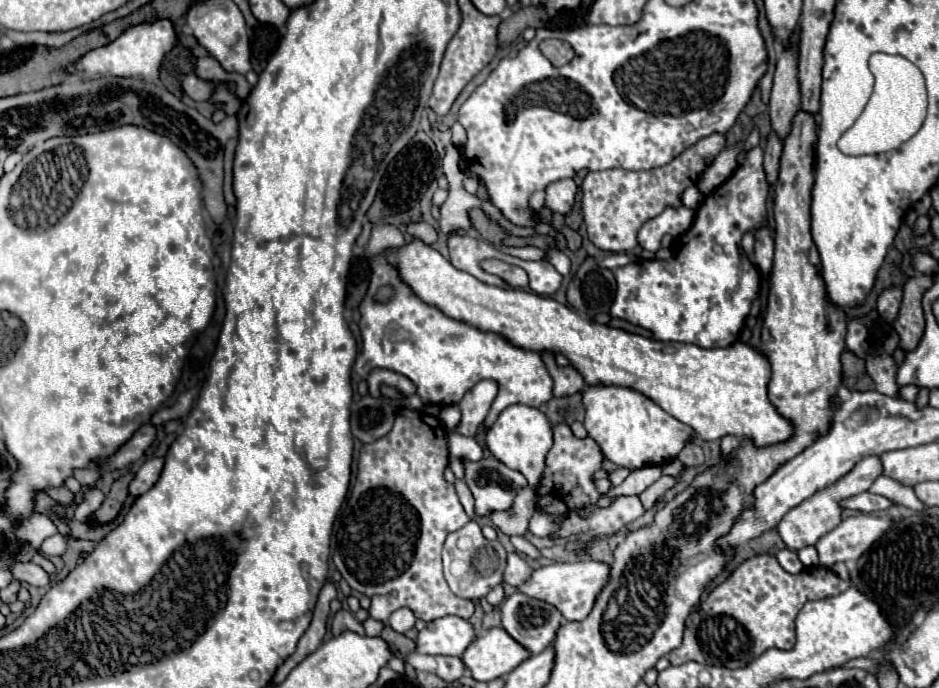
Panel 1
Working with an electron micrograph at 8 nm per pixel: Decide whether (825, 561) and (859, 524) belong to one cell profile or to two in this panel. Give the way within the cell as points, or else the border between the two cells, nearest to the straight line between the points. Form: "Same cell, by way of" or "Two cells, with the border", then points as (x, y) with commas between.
Same cell, by way of (828, 539)

